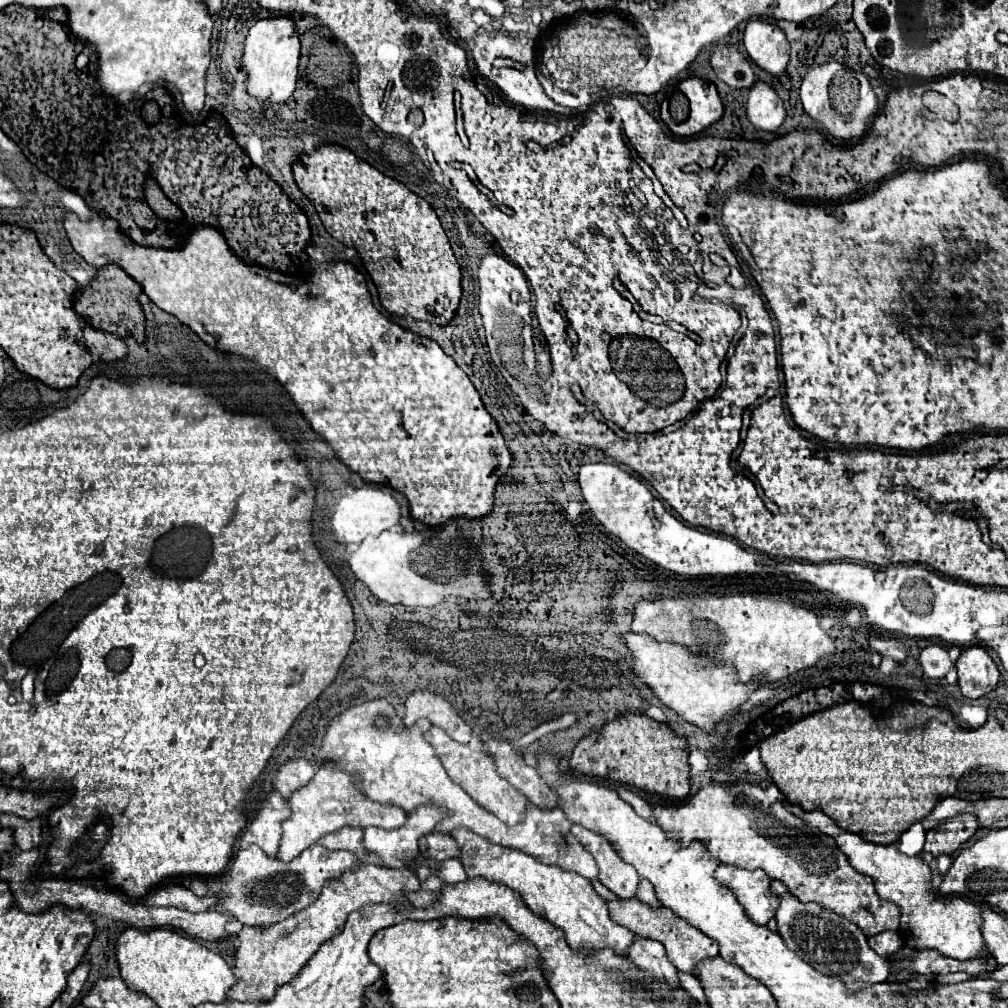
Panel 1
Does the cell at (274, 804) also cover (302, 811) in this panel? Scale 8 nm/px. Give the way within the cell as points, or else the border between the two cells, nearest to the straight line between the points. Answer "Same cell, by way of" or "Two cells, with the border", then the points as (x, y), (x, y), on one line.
Two cells, with the border (277, 858), (282, 839), (282, 824), (290, 817), (290, 807), (287, 803), (287, 800)

